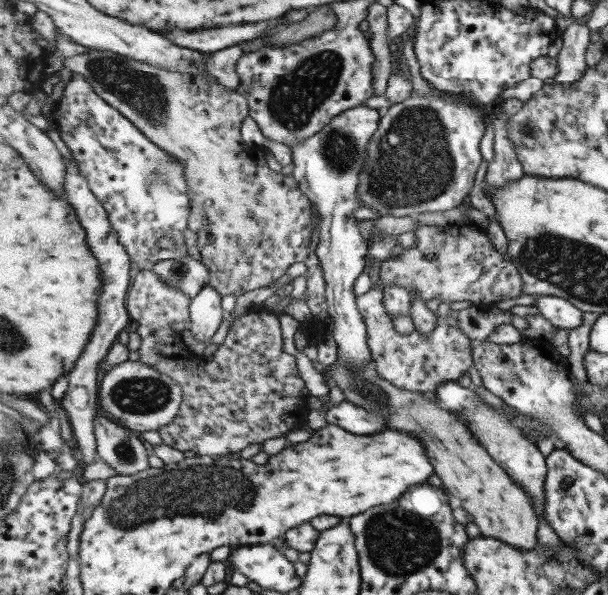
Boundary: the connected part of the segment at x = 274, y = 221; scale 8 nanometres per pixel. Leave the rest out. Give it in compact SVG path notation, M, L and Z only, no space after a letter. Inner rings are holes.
M87 49L83 55L75 55L73 57L67 57L64 59L63 66L69 69L73 73L81 73L84 79L94 85L94 91L98 93L103 99L107 100L113 107L118 108L123 115L127 116L131 122L139 126L155 144L159 144L162 149L166 149L170 155L176 158L176 161L181 161L186 165L185 178L187 178L187 184L189 184L189 194L193 198L193 207L191 207L191 215L189 215L189 229L197 234L197 247L201 254L201 260L209 268L211 272L210 283L211 286L215 286L222 296L233 294L233 296L239 297L244 293L259 289L259 287L267 287L271 285L273 281L277 281L279 277L283 277L291 265L295 263L304 263L311 257L311 253L315 251L311 250L311 237L313 232L313 209L311 209L311 203L309 197L299 189L299 181L290 175L283 175L280 172L273 172L266 163L262 160L262 157L258 153L258 149L255 146L249 145L242 137L242 125L245 119L249 117L249 101L245 96L239 95L237 91L231 90L221 83L217 83L217 77L208 75L207 72L199 72L196 75L193 73L183 73L179 71L167 70L167 68L161 68L161 66L153 66L149 63L141 63L132 59L126 58L123 55L114 53L113 51L100 51L99 49Z

